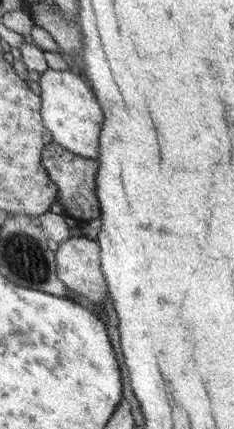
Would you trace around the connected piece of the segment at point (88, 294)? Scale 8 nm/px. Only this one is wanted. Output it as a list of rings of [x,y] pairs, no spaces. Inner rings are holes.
[[[69,237],[54,253],[57,277],[69,290],[93,302],[101,302],[108,296],[100,263],[100,244],[95,240]]]

